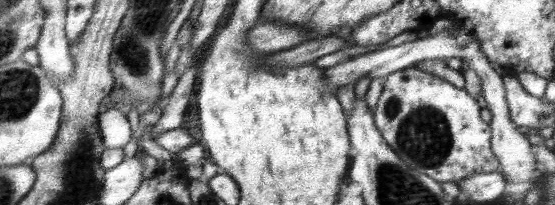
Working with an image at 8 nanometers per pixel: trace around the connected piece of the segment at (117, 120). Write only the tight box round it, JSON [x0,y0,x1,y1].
[99,108,135,149]

